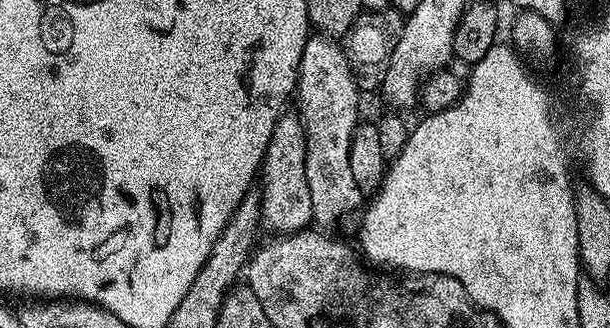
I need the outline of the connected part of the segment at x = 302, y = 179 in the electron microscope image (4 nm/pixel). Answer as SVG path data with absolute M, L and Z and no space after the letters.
M282 113L275 124L275 132L271 132L271 140L267 144L265 158L261 161L259 171L259 193L261 195L261 223L274 235L295 234L298 230L306 229L313 222L313 205L311 204L311 188L307 188L307 140L305 129L296 113Z

